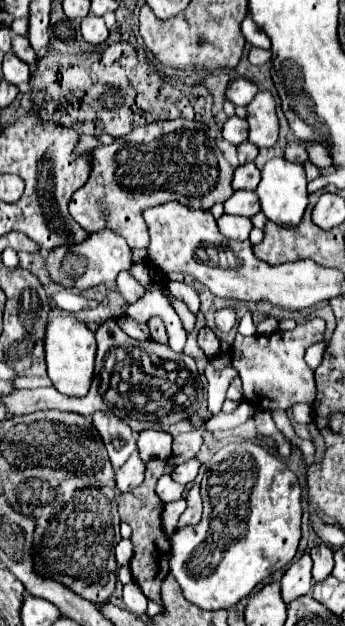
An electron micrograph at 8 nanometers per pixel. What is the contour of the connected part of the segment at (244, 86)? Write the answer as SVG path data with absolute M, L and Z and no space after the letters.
M242 77L234 79L224 91L226 99L232 105L248 105L254 99L256 93L258 93L258 87L250 79L242 79Z

